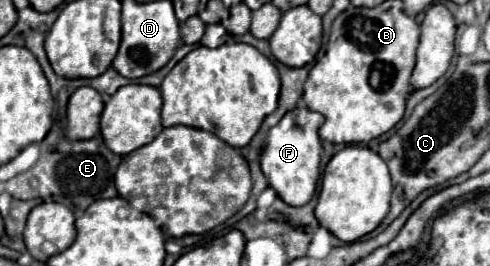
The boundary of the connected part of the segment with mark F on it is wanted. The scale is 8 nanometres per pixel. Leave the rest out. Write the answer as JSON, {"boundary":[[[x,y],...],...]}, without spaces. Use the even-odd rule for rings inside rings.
{"boundary":[[[295,107],[285,117],[269,129],[265,139],[265,147],[261,151],[261,169],[269,181],[269,185],[277,191],[277,195],[293,207],[301,207],[311,201],[317,189],[319,167],[321,167],[322,141],[319,137],[319,127],[325,117],[321,113],[309,111],[305,107]]]}

